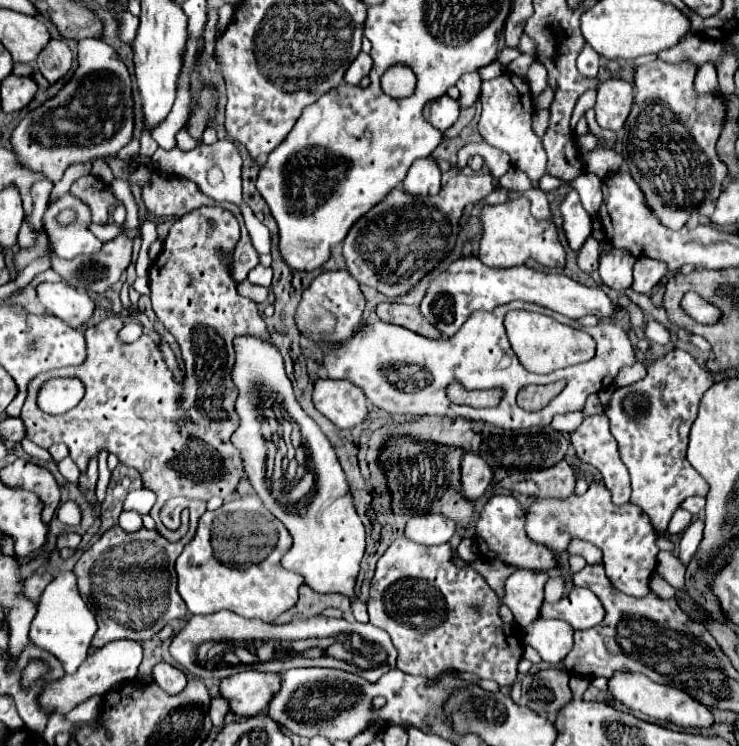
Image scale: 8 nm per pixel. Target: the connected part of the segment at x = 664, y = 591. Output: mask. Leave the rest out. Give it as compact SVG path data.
M656 571L650 578L650 589L661 599L668 600L675 597L675 589Z

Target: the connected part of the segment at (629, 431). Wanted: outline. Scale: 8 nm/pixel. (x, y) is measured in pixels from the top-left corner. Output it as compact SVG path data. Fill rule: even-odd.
M670 350L648 368L644 380L618 388L606 408L610 430L618 442L620 460L630 472L630 502L650 516L650 522L658 532L666 530L672 514L688 496L708 494L708 482L686 460L686 448L700 398L712 384L712 374L688 352Z

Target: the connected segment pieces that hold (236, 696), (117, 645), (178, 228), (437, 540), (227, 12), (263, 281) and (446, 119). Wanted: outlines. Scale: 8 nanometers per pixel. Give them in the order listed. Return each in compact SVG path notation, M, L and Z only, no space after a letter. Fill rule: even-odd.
M248 670L244 674L234 674L220 682L220 696L228 700L230 712L240 718L256 716L266 710L272 694L278 690L278 674L260 674Z
M114 640L114 642L108 642L106 646L94 650L92 654L88 654L84 664L80 664L80 670L76 670L76 674L66 674L62 680L46 686L40 692L40 704L48 712L66 714L78 702L86 700L86 698L90 698L94 694L104 694L104 692L108 692L116 684L130 682L132 676L138 674L138 666L142 662L142 652L144 652L144 648L136 640Z
M202 206L190 210L186 220L178 218L172 224L168 238L164 240L164 250L148 270L152 308L158 320L164 322L166 330L178 340L182 360L186 370L190 370L186 372L182 386L174 382L172 372L160 358L158 346L148 336L142 334L132 344L118 342L116 334L124 322L116 316L86 328L86 362L72 368L44 372L28 386L28 398L20 416L26 426L26 438L40 448L64 442L70 448L70 458L82 474L88 468L88 460L96 456L98 450L106 448L108 452L114 452L122 464L140 470L144 488L158 494L152 508L156 526L162 524L158 512L166 500L174 496L188 496L204 502L212 496L226 498L244 476L240 454L230 442L230 436L238 426L234 410L236 390L230 380L230 368L234 362L232 340L240 334L252 334L258 338L270 336L256 304L238 294L236 282L230 276L228 258L238 240L240 226L230 210ZM50 378L82 380L86 394L80 404L66 414L52 416L42 412L36 404L36 386L42 386L44 380Z
M440 514L412 516L404 528L404 536L408 540L424 546L446 544L454 534L456 534L456 526L452 526L448 518L440 518Z
M225 4L225 6L218 10L219 22L216 27L216 37L219 36L220 29L226 27L230 23L233 13L234 8L231 4Z
M256 266L250 274L248 274L248 280L252 284L260 284L260 286L270 286L272 282L272 268L264 268L264 266Z
M440 96L436 100L432 100L426 108L424 108L424 118L428 118L428 122L438 128L438 130L448 130L456 118L460 114L460 106L456 100L452 100L450 96Z

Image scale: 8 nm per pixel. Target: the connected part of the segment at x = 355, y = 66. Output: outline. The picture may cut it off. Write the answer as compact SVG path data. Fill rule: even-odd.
M360 52L358 58L350 64L350 70L346 72L344 82L346 82L346 84L360 84L360 80L362 80L364 76L368 76L370 66L372 66L372 58L370 58L368 54Z

